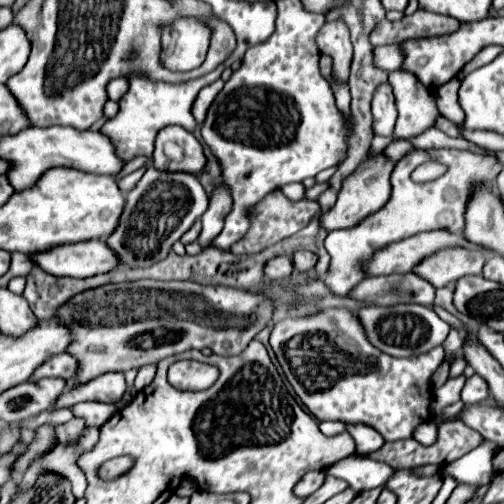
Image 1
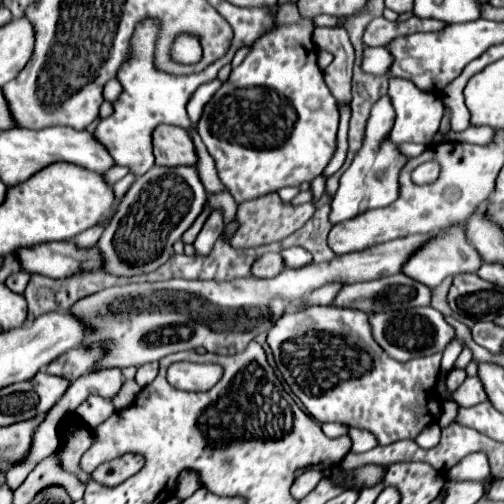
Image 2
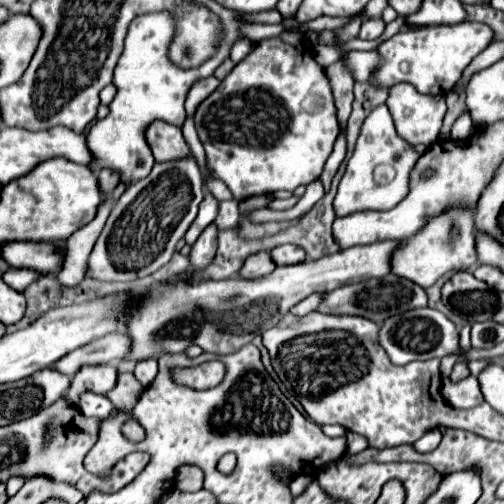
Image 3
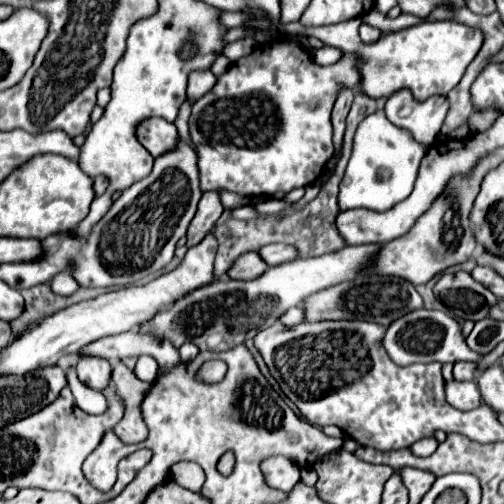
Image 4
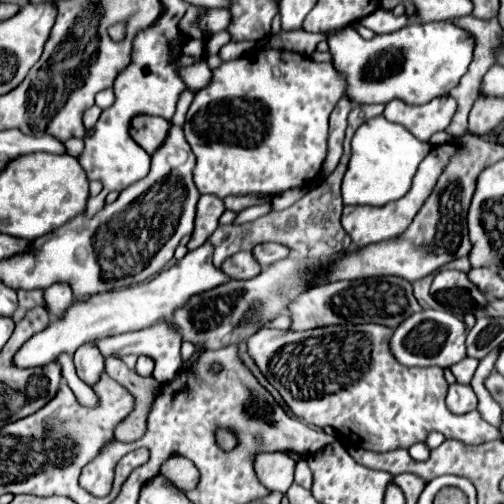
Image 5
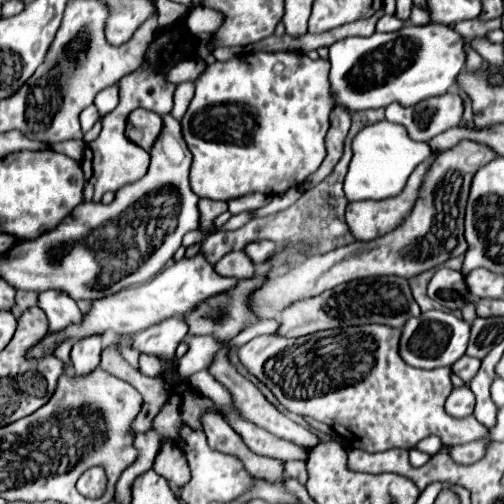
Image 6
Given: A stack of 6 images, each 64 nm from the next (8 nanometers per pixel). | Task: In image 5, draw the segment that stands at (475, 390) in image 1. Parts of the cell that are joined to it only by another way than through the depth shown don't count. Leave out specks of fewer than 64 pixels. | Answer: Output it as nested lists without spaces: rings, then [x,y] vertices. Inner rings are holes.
[[[452,384],[450,390],[448,390],[448,396],[446,396],[446,406],[450,412],[454,414],[466,414],[466,412],[472,412],[476,410],[478,406],[478,398],[472,390],[472,386],[468,384]]]

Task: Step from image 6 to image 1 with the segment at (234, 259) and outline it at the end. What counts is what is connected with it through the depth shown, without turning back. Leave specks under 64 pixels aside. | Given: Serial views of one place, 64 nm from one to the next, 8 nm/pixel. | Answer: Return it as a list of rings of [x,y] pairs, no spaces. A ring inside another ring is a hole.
[[[276,256],[264,264],[264,276],[268,276],[268,280],[282,280],[284,276],[290,276],[292,270],[292,260],[288,256]]]

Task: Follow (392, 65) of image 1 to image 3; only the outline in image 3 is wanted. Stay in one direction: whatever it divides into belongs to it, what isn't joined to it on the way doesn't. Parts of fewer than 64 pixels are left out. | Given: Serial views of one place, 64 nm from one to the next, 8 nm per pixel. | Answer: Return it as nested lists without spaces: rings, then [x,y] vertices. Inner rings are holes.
[[[350,50],[346,54],[346,65],[355,81],[364,82],[370,80],[372,70],[376,70],[380,62],[378,52]]]

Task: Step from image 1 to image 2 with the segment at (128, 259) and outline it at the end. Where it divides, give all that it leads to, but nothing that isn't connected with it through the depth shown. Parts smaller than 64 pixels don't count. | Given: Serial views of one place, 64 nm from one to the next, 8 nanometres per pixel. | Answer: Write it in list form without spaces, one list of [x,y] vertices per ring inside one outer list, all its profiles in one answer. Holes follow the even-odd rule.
[[[154,166],[136,178],[96,244],[104,258],[102,270],[112,276],[140,276],[168,262],[174,242],[192,226],[192,186],[202,186],[196,166]]]

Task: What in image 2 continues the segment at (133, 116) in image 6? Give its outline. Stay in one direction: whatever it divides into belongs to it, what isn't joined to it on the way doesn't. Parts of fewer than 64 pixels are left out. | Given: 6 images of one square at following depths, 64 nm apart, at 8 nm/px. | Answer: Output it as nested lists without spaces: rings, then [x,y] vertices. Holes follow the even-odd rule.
[[[158,124],[152,132],[152,142],[158,166],[194,166],[198,160],[188,132],[180,126]]]

